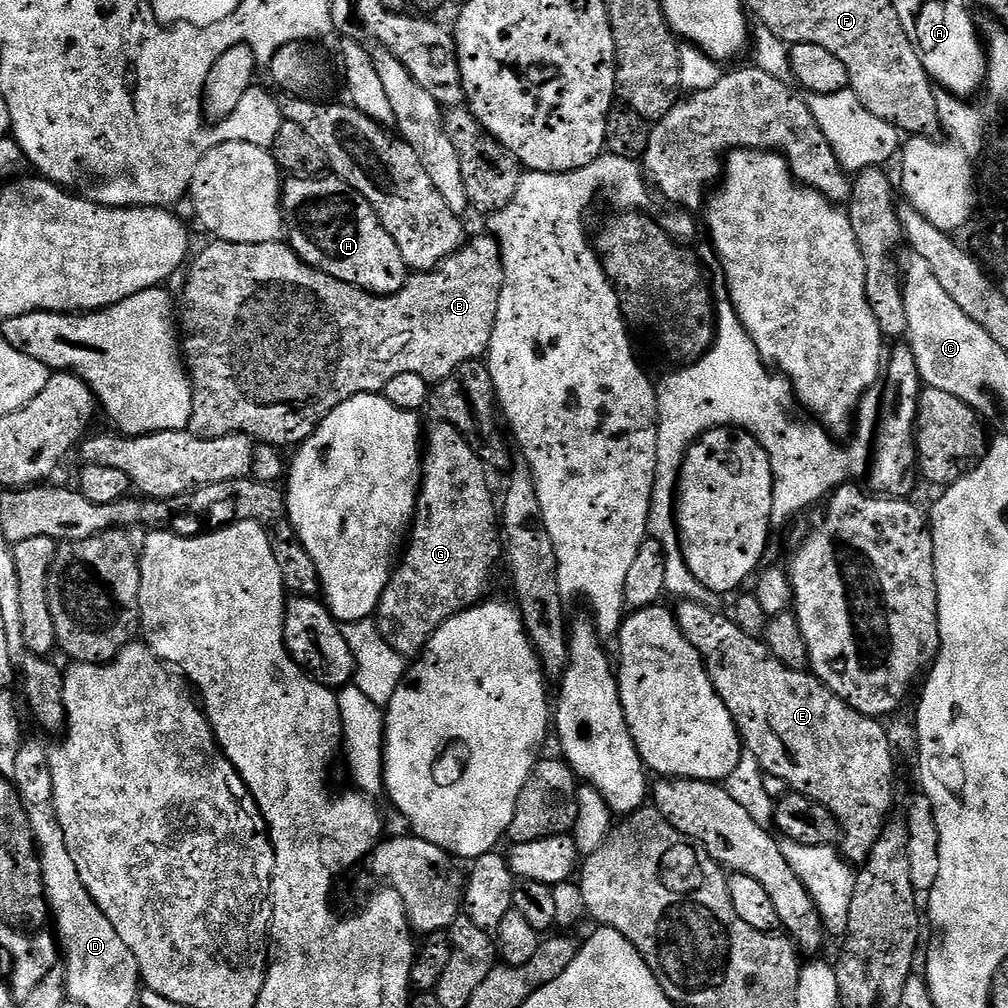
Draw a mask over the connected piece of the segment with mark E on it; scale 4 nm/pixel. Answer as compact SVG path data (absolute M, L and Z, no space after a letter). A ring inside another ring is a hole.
M680 600L677 605L675 605L674 611L678 626L682 630L682 634L686 634L686 642L690 642L690 646L694 646L694 650L698 650L698 654L703 658L704 664L712 676L714 690L722 698L726 710L730 710L730 714L736 723L736 729L740 731L743 747L750 754L754 754L754 758L758 758L761 768L771 779L773 776L774 779L789 784L792 787L789 789L793 793L805 796L822 806L826 806L826 810L830 810L836 815L842 833L842 855L844 859L853 866L863 865L864 860L870 854L870 850L874 850L874 844L880 840L880 836L884 833L884 825L890 819L888 811L892 808L892 775L896 772L896 760L892 757L892 744L888 741L888 732L880 725L883 723L879 719L863 716L858 710L851 708L846 701L835 696L821 680L817 680L815 676L807 671L796 672L790 666L778 662L778 658L774 658L774 654L770 654L770 650L764 644L763 639L738 630L738 626L733 622L731 615L724 613L723 616L720 612L711 612L711 607L708 604L699 604L697 600Z

